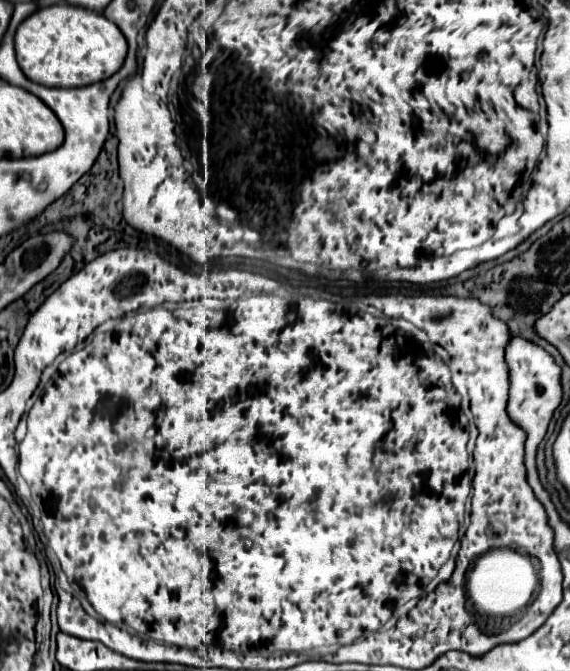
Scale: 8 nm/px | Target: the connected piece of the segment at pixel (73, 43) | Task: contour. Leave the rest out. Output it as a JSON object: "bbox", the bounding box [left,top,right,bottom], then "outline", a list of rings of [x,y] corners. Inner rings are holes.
{"bbox":[15,5,127,87],"outline":[[[75,5],[37,9],[21,23],[15,35],[17,61],[23,73],[45,87],[83,87],[117,73],[127,55],[127,41],[103,13]]]}

